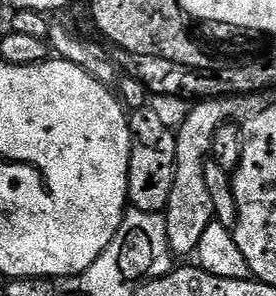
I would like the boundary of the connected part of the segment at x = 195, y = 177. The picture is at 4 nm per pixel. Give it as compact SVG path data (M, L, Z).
M233 98L202 100L194 103L185 116L181 128L176 129L175 146L175 186L171 186L171 198L164 210L167 226L167 242L174 257L189 256L201 244L201 239L209 232L209 224L214 223L211 194L207 191L205 161L211 156L211 142L215 130L232 121L237 112L238 101Z

